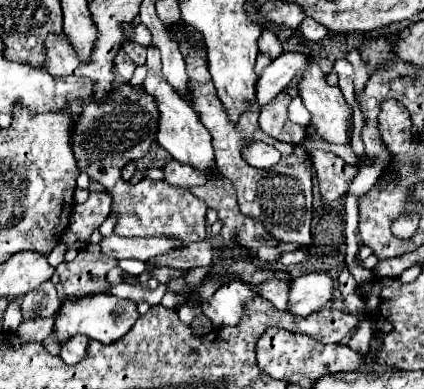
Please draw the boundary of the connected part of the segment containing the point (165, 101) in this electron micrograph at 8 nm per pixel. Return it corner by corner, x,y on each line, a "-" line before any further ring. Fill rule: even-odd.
148,47
148,77
144,79
142,87
146,89
146,93
154,95
158,99
158,109
160,109
160,125
158,125
158,135
156,141
180,163
184,165
192,165
194,169
210,175
210,179
220,179
220,171
216,167
216,157
214,157
214,147
212,147
212,137
208,133
208,129
202,125
198,113
180,99
180,95
166,83
166,79
162,79
160,73
160,55
156,47

